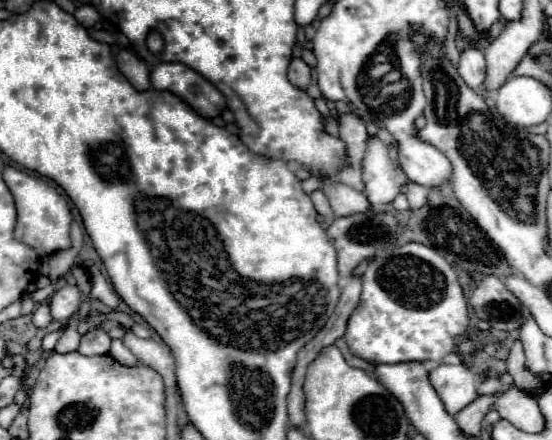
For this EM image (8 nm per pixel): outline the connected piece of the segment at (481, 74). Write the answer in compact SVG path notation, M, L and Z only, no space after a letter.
M479 48L463 50L457 68L459 68L459 76L463 78L463 82L469 88L477 90L485 82L485 76L487 76L487 64L485 64L483 50Z

